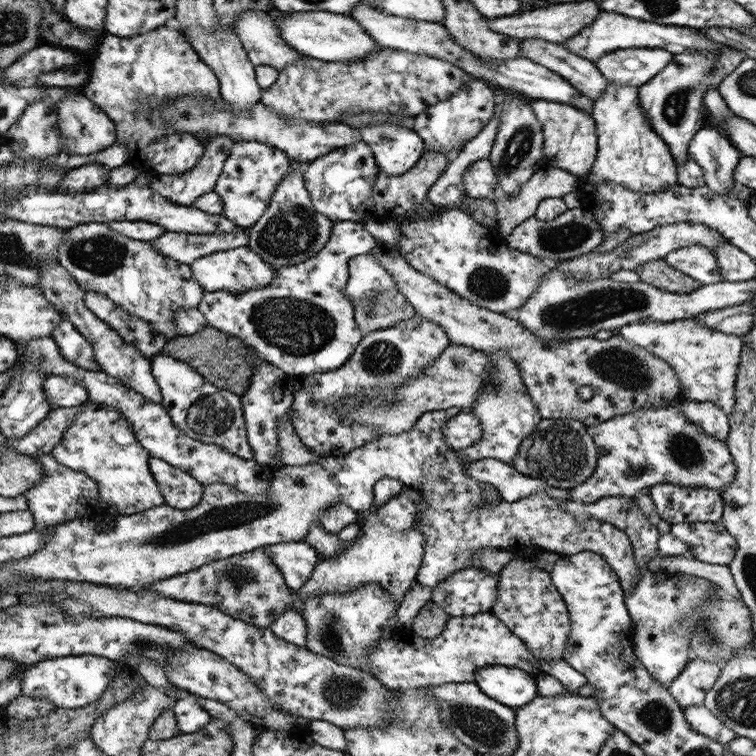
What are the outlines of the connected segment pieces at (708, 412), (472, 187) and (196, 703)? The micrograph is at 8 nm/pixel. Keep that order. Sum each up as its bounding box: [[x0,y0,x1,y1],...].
[[673,396,730,442],[462,159,496,198],[171,692,212,734]]

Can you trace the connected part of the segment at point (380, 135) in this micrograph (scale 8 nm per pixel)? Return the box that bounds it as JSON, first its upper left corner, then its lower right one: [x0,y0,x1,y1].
[359,123,425,176]

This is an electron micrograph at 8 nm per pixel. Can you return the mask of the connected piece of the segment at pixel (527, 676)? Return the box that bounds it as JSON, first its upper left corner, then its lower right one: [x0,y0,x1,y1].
[476,666,538,708]

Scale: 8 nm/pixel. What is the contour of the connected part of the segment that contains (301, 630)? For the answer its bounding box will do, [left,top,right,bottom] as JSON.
[269,608,307,647]

